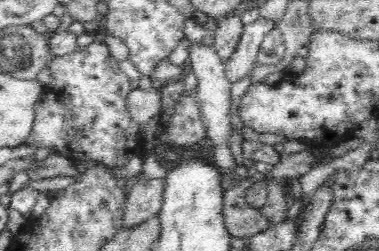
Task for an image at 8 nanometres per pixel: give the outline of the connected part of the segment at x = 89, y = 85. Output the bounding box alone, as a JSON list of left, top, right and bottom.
[24,41,145,168]

